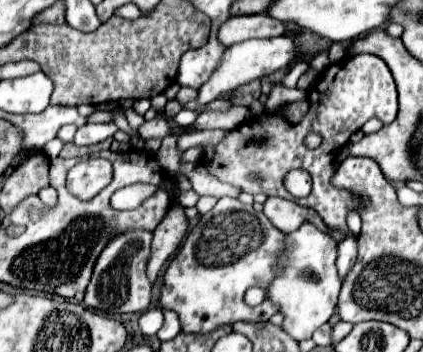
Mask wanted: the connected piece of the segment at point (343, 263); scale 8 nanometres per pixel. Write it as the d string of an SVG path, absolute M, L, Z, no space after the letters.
M347 237L345 241L339 243L339 257L337 257L337 271L341 279L351 271L353 263L357 259L357 237Z

